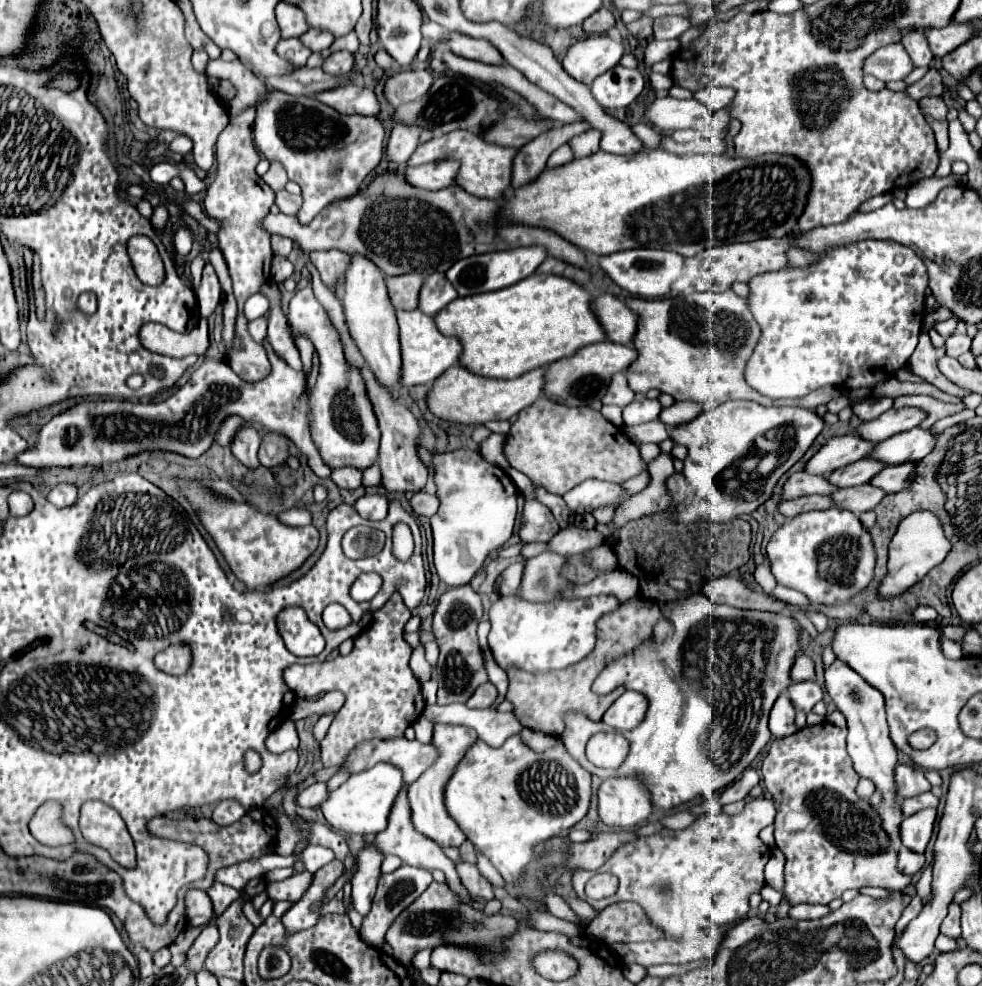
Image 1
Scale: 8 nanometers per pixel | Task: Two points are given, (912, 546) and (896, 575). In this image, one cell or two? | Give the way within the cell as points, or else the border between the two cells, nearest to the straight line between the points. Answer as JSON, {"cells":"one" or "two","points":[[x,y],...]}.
{"cells":"one","points":[[905,571]]}

